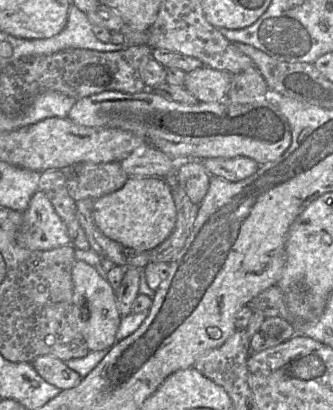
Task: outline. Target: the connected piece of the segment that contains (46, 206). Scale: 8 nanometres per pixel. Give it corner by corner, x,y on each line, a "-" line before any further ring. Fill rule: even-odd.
38,190
23,212
16,242
28,250
47,251
71,244
66,225
44,192

